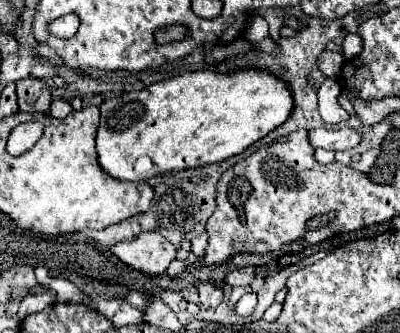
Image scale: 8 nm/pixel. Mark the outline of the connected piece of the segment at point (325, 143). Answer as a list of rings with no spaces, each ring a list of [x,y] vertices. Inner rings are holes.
[[[317,128],[309,132],[309,140],[313,144],[313,148],[325,148],[325,150],[349,150],[355,148],[361,142],[361,134],[351,130],[351,128],[343,128],[343,130],[327,130],[327,128]]]

